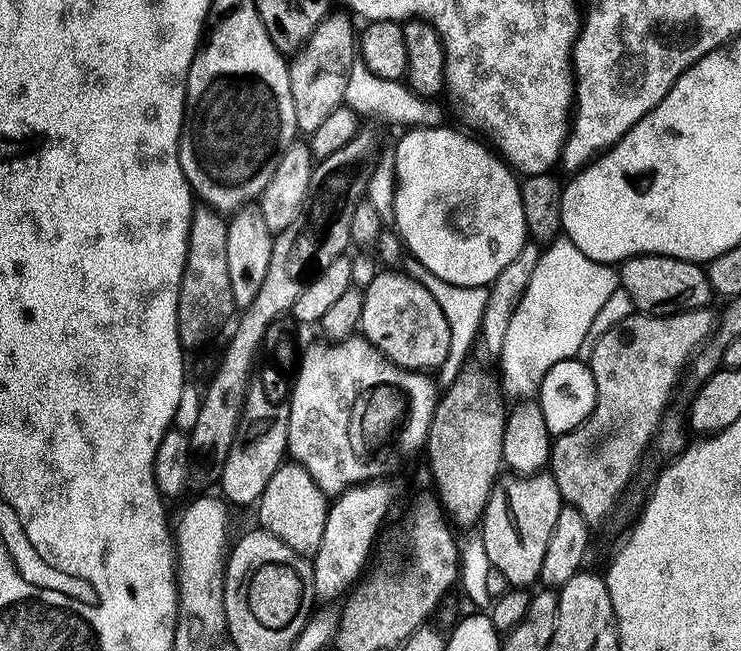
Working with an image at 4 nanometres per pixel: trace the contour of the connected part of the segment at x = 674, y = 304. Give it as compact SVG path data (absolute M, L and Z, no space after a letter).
M642 254L623 261L618 268L618 284L630 294L633 309L665 316L695 308L707 308L714 300L708 273L697 261L670 258L662 254Z

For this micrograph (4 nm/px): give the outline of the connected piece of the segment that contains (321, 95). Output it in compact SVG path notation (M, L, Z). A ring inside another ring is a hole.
M333 11L331 14L324 17L324 20L318 22L316 29L312 31L307 41L305 41L304 45L300 47L297 52L294 53L294 55L291 57L290 63L288 64L288 77L290 78L290 94L294 98L294 114L296 115L296 127L299 129L301 133L305 134L311 134L316 129L318 129L318 126L321 126L322 122L325 121L327 116L330 116L331 112L335 110L335 108L341 107L341 105L344 104L344 90L346 88L346 82L347 82L347 76L348 72L350 71L350 63L352 62L354 58L354 42L352 39L352 42L350 40L350 36L354 34L354 28L352 32L352 24L350 21L347 20L349 17L345 15L343 11L336 12Z

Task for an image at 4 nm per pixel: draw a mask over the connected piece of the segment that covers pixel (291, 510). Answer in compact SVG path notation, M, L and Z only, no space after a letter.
M285 462L274 472L257 501L257 523L275 537L282 538L300 556L310 558L316 554L322 540L328 505L327 496L304 467L295 462Z

